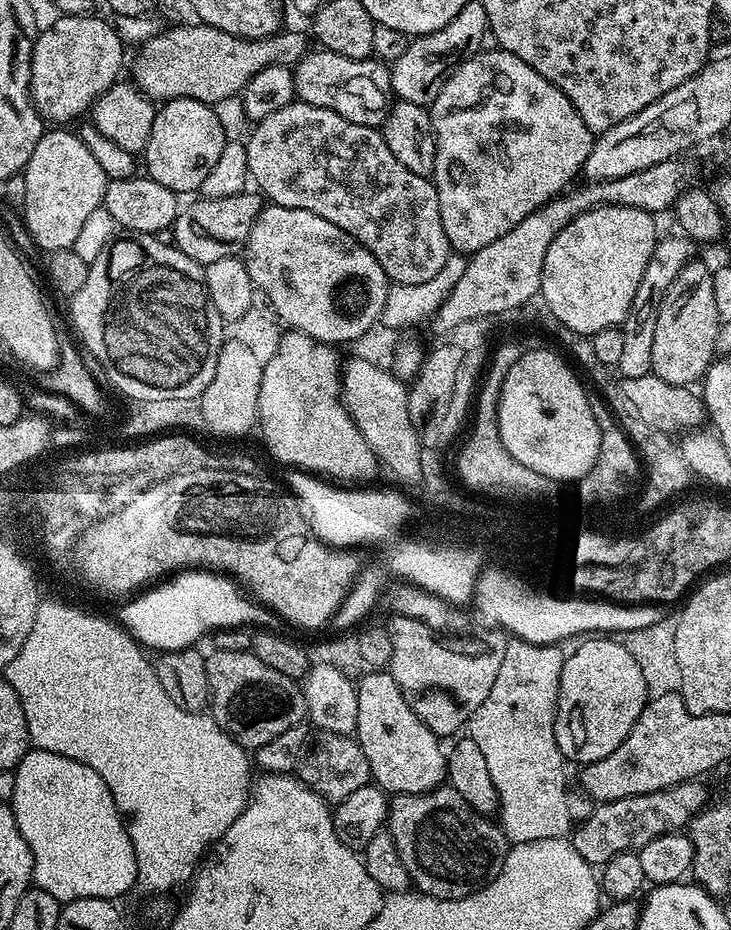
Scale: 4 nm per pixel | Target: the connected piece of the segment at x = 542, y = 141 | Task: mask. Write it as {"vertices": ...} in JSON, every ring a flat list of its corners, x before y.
{"vertices":[[481,50,456,67,430,106,436,135,430,179,438,194,442,230,453,253,471,254,490,246,547,200,561,195,583,169,594,139,572,103,542,74,514,54,488,51]]}

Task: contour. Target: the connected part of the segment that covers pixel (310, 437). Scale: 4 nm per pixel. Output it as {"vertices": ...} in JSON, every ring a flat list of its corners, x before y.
{"vertices":[[295,330,281,335,276,351,263,361,260,393,256,399,256,419,260,440,264,448,280,464,292,470,303,470,332,482,352,486,355,480,372,480,376,476,378,461,372,447,364,441,363,434,352,421,342,399,342,376,332,364,324,361,325,345,313,340,305,332]]}

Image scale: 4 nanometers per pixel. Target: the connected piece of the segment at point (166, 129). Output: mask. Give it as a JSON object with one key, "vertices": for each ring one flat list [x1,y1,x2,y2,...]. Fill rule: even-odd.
{"vertices":[[197,100,161,103,150,130,150,142,142,153,142,159,148,163,147,175,174,193,195,193,206,182,206,174,218,162,226,142,224,124,216,112,219,111,213,105]]}

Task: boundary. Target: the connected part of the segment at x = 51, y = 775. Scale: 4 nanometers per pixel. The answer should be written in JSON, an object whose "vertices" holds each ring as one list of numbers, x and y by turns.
{"vertices":[[33,747,21,758,19,764,14,769,14,773,16,781,14,782,14,792,10,801,10,807,14,818,18,822,18,830,22,834,22,838,26,838,26,842,32,851,32,879,35,887,40,888,43,892,50,894,55,900,61,902,81,900,82,898,98,898,99,900,115,901,117,899,116,896,120,896,123,892,128,892,131,888,135,889,137,887,136,855,134,854,132,839,128,833,128,825,120,809,117,808,114,802,110,786,106,786,102,774,98,774,98,770,94,770,89,764,83,764,81,760,66,758,57,752]]}

